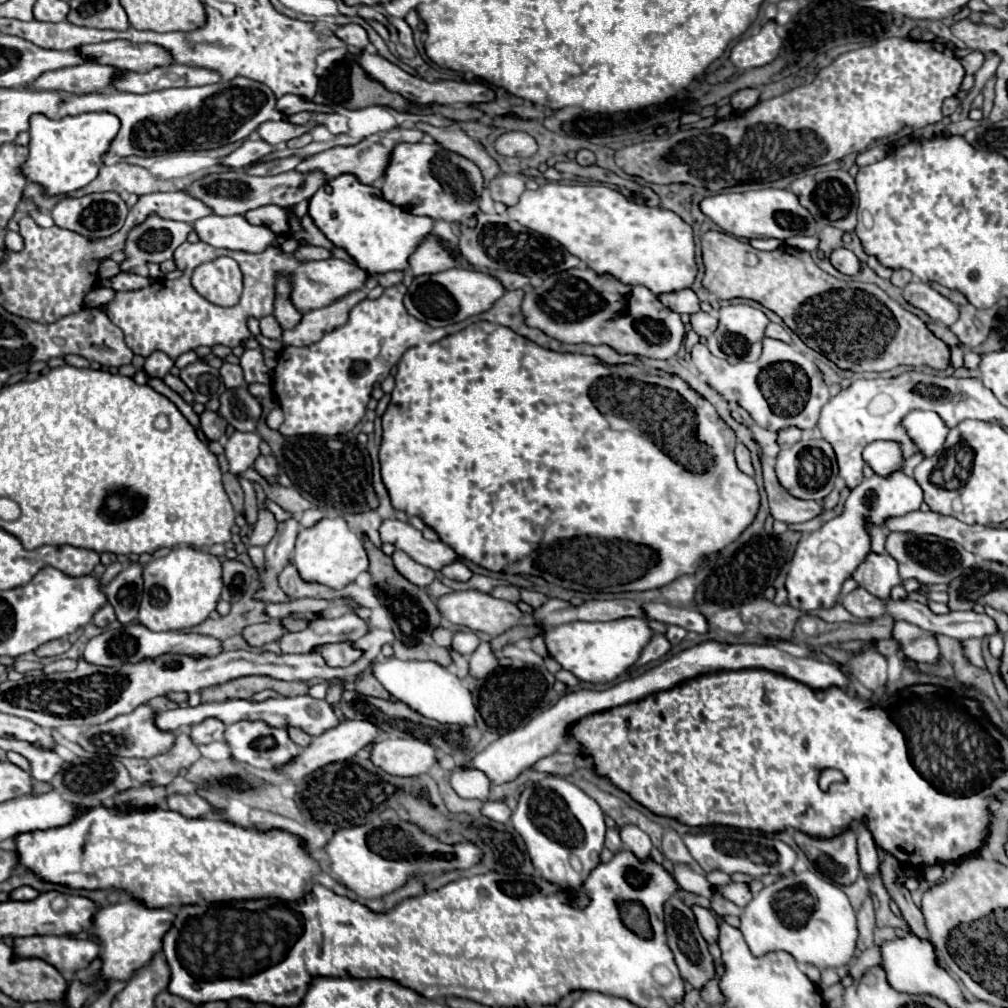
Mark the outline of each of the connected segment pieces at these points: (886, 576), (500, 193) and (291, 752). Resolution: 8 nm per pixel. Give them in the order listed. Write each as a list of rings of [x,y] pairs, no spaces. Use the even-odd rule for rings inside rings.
[[[869,553],[865,557],[865,563],[857,567],[853,573],[853,579],[859,587],[867,589],[869,593],[877,597],[889,597],[891,587],[901,585],[901,577],[897,573],[897,563],[889,553]]]
[[[503,173],[503,175],[495,177],[489,183],[489,187],[491,187],[493,201],[499,201],[499,203],[505,203],[507,207],[511,207],[511,205],[519,203],[521,193],[525,191],[525,177]]]
[[[241,721],[241,723],[229,725],[225,729],[225,739],[233,749],[233,759],[235,761],[249,763],[249,765],[259,767],[259,769],[279,769],[299,755],[299,747],[289,739],[287,731],[267,727],[265,723],[259,723],[259,721],[255,721],[255,723]]]

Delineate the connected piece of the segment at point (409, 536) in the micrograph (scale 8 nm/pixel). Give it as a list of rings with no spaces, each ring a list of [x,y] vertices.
[[[385,521],[379,529],[383,543],[393,543],[395,549],[405,551],[417,563],[441,571],[443,567],[459,561],[459,555],[441,541],[427,541],[421,531],[403,521]]]

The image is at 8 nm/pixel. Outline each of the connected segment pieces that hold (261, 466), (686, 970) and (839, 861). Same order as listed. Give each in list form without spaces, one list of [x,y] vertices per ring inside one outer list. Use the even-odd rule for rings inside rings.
[[[269,455],[269,457],[259,457],[257,461],[255,461],[255,469],[261,473],[261,475],[265,475],[269,481],[275,481],[275,473],[279,471],[279,465],[277,465],[277,461],[275,461],[275,457],[273,455]]]
[[[673,897],[673,899],[667,899],[665,907],[663,907],[663,921],[665,921],[665,933],[667,933],[667,945],[669,949],[673,951],[675,955],[675,963],[681,971],[681,975],[695,987],[695,989],[701,989],[711,977],[715,977],[715,967],[713,967],[713,959],[707,951],[707,943],[705,939],[701,937],[699,929],[697,929],[697,923],[695,923],[695,915],[693,911],[679,899],[679,897]]]
[[[845,829],[829,839],[817,839],[795,831],[793,839],[807,855],[807,859],[815,865],[815,869],[829,877],[833,883],[855,883],[861,869],[857,863],[857,835],[853,829]]]

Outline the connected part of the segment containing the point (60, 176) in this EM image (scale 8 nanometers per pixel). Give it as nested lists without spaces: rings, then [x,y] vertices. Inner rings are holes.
[[[81,113],[51,121],[45,115],[31,117],[29,157],[21,165],[21,173],[45,189],[45,195],[67,195],[91,183],[101,167],[101,155],[119,131],[119,119],[107,113]]]

